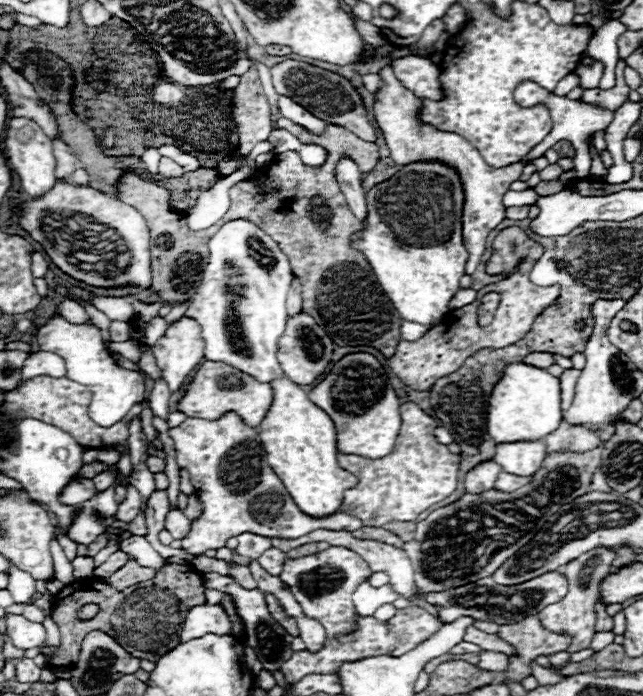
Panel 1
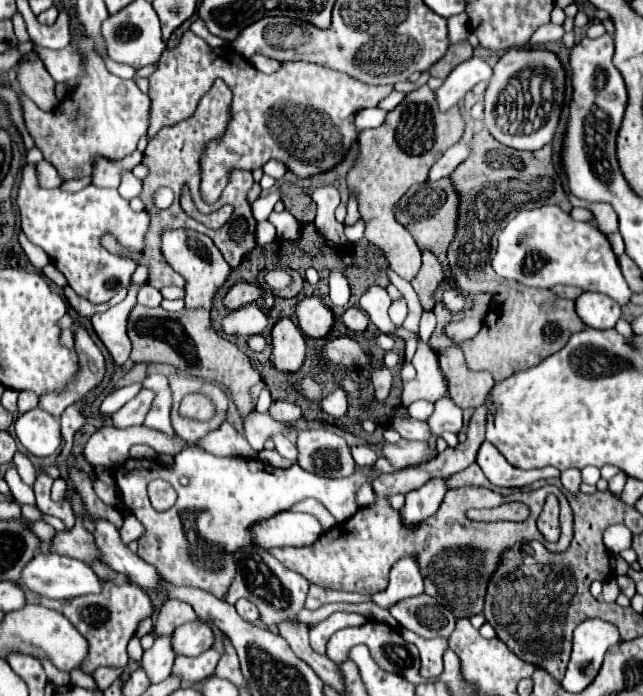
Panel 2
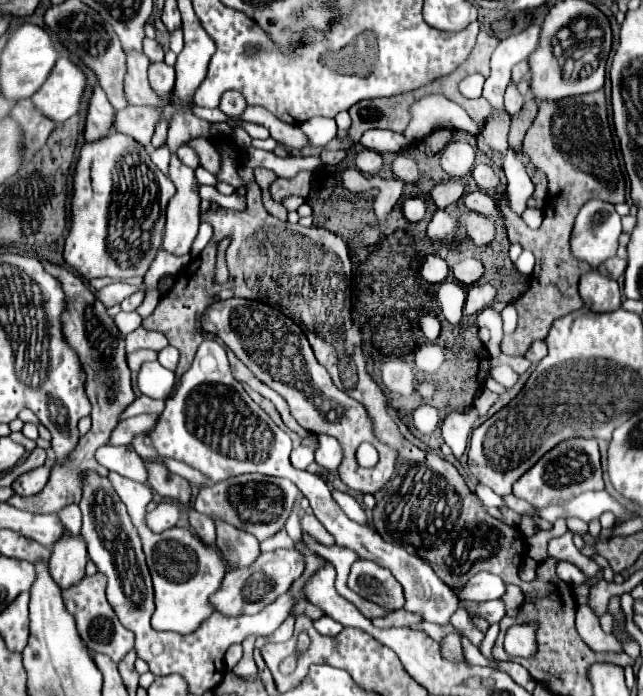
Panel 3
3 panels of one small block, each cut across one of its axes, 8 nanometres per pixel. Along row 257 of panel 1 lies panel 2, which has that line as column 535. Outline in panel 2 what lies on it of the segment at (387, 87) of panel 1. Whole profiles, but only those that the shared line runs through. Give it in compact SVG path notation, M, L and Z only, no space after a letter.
M482 442L476 462L482 468L484 476L494 486L522 488L522 486L530 486L536 480L548 480L548 478L560 476L560 470L554 470L554 468L534 468L534 470L514 468L512 464L506 462L506 458L490 442Z

